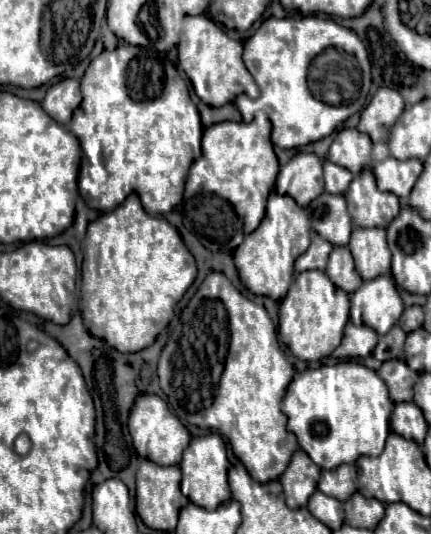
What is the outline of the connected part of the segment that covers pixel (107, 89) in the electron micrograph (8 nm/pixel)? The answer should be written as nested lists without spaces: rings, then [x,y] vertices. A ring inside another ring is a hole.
[[[118,45],[114,51],[102,51],[96,59],[92,59],[92,63],[88,65],[84,77],[82,77],[82,103],[80,107],[74,111],[72,115],[72,121],[68,125],[68,129],[78,137],[80,141],[80,167],[78,167],[78,179],[76,179],[76,187],[78,187],[78,193],[82,195],[82,199],[88,203],[88,207],[96,209],[96,211],[112,211],[116,209],[130,193],[136,193],[146,209],[146,213],[150,215],[166,215],[170,213],[180,201],[183,200],[184,193],[184,179],[186,179],[186,173],[190,169],[190,165],[198,159],[201,154],[201,139],[202,139],[202,123],[200,123],[200,115],[198,115],[198,109],[196,105],[192,103],[190,99],[190,93],[188,93],[188,87],[184,83],[184,79],[180,77],[178,69],[174,67],[172,61],[168,61],[164,55],[160,55],[156,49],[146,49],[146,47],[136,47],[136,45]]]

